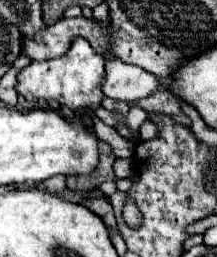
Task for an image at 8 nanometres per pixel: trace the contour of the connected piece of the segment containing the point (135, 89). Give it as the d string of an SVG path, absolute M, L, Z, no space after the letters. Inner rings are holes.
M109 58L105 62L105 82L101 84L101 92L107 98L135 102L157 92L157 88L159 80L139 66L123 64L117 58Z

